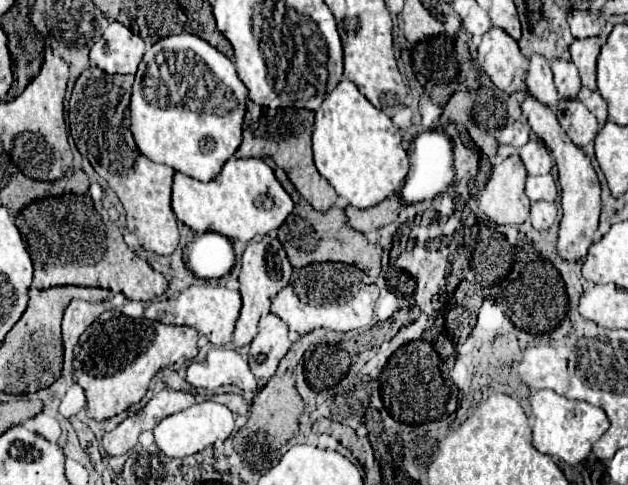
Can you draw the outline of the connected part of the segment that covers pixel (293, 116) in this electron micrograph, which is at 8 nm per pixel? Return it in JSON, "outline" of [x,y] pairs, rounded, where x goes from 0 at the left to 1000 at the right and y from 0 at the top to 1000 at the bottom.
{"outline":[[[401,208],[392,212],[392,237],[389,237],[389,287],[376,311],[376,324],[433,324],[443,344],[449,344],[459,361],[459,369],[468,377],[471,394],[506,435],[522,435],[538,402],[525,386],[525,377],[506,357],[497,332],[497,262],[500,262],[500,229],[490,225],[446,225],[446,229],[427,229],[424,221],[414,221]]]}

